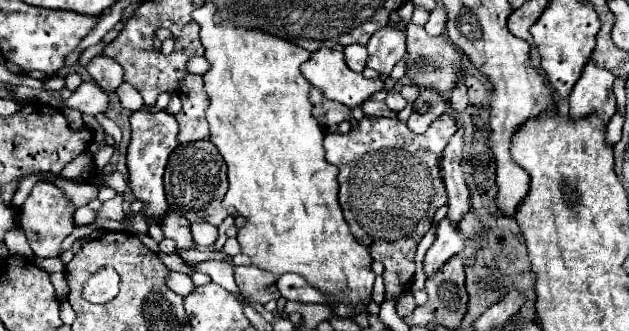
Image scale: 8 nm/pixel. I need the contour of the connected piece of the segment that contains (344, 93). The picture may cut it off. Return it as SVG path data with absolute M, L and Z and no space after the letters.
M318 50L316 54L312 54L312 58L308 62L304 62L304 66L300 68L304 78L320 88L320 92L324 94L326 100L334 100L334 102L340 102L348 108L354 108L354 106L362 106L374 92L380 92L384 90L384 82L382 80L368 80L364 78L362 74L358 72L352 72L346 62L344 62L344 54L342 52L334 52L334 50Z

